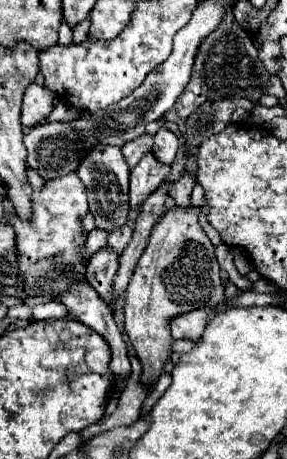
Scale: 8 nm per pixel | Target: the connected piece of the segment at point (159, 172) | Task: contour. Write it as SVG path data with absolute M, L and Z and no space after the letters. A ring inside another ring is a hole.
M145 155L133 169L131 169L131 187L129 187L129 203L133 209L145 203L145 199L165 181L169 175L169 167L159 165L153 155Z

